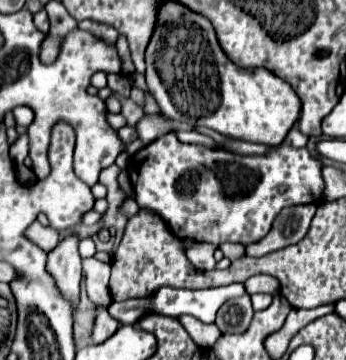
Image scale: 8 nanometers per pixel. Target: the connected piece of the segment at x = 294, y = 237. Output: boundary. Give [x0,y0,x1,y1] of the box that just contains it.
[247,203,315,257]

